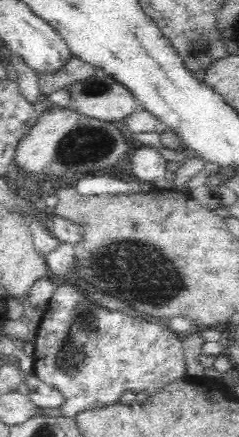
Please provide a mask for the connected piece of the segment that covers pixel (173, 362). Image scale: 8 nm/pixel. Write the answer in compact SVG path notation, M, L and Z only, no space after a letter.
M59 242L56 249L44 258L52 277L62 278L64 283L50 298L43 313L36 340L34 341L34 373L40 380L50 384L60 395L63 403L59 406L60 415L73 418L77 413L118 403L125 392L144 392L154 395L170 382L186 375L186 360L183 353L182 336L175 335L164 325L149 323L146 319L128 316L94 304L78 287L66 282L73 274L74 247Z

